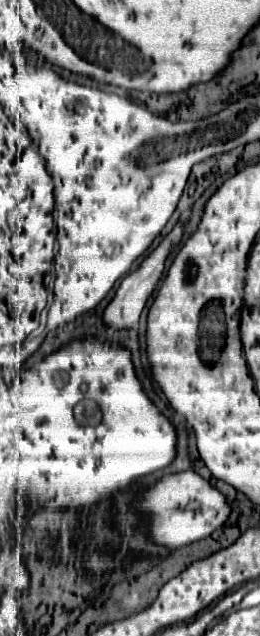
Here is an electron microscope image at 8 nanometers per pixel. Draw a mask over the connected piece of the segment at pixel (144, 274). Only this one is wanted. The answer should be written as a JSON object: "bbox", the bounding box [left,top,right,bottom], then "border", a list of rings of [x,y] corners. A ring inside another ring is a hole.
{"bbox":[103,219,183,329],"border":[[[181,219],[181,221],[175,225],[175,229],[165,237],[165,241],[141,263],[141,267],[139,267],[137,271],[129,273],[129,275],[121,281],[115,297],[111,299],[111,303],[107,305],[107,309],[105,309],[105,313],[103,313],[103,323],[105,323],[107,327],[111,327],[111,329],[135,329],[135,327],[137,327],[139,317],[141,317],[141,311],[143,311],[149,295],[153,293],[153,289],[155,289],[155,285],[157,285],[163,269],[165,269],[165,259],[167,259],[167,255],[171,253],[171,249],[179,243],[181,233],[183,233],[183,219]]]}

